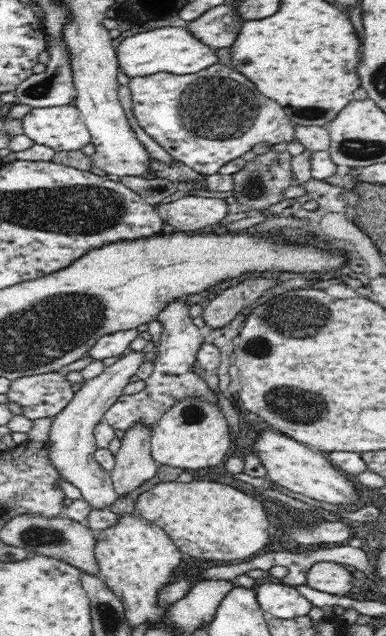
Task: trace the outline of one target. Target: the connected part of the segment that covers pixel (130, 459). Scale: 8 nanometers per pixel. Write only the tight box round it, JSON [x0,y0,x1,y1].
[110,424,159,497]

